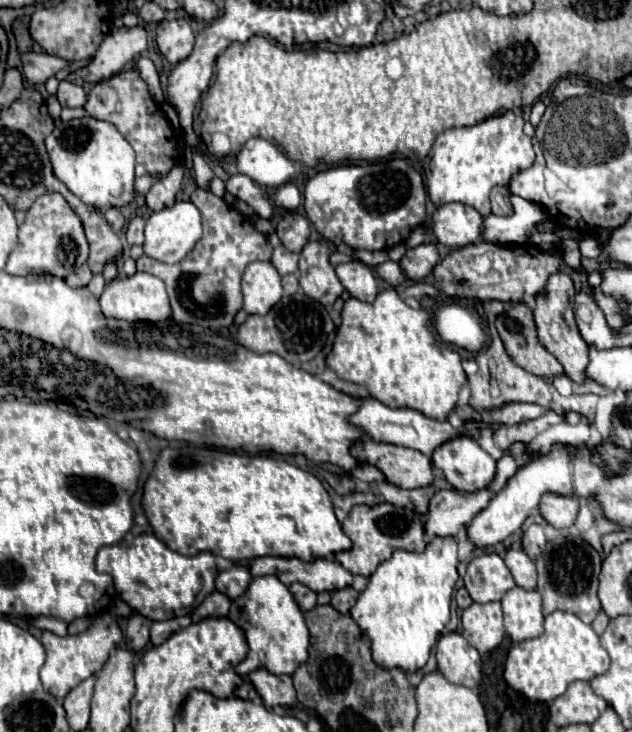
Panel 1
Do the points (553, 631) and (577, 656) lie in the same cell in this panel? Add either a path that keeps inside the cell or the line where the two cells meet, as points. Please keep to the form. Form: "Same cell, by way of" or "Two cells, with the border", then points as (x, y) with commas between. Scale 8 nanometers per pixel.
Same cell, by way of (562, 641)

